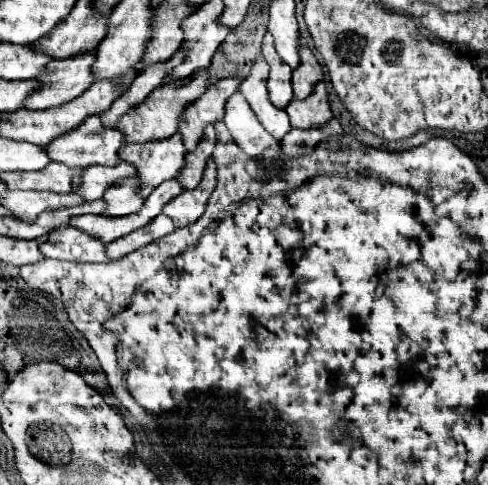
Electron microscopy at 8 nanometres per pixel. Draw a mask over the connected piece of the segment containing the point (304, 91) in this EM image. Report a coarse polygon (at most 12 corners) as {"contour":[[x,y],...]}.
{"contour":[[301,44],[301,64],[293,70],[295,98],[307,98],[319,80],[311,48]]}

